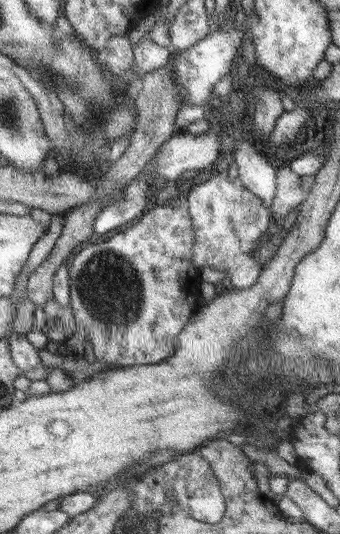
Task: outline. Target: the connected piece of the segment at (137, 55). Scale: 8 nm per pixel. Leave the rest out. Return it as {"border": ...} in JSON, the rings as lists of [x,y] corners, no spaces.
{"border":[[[147,37],[141,38],[135,44],[133,53],[134,65],[131,69],[141,79],[145,73],[156,71],[159,67],[166,65],[172,55],[172,50],[159,46]]]}

